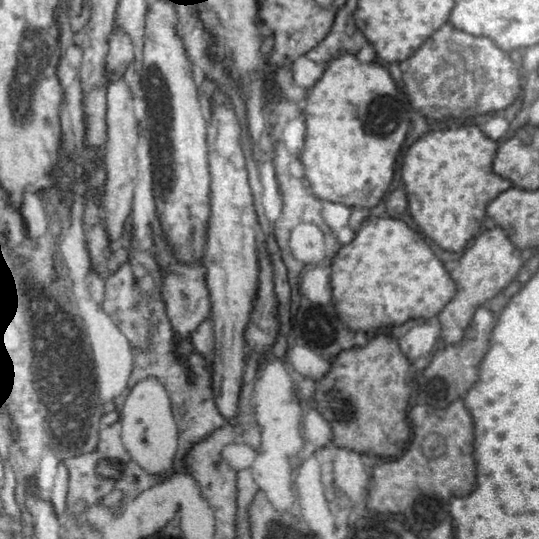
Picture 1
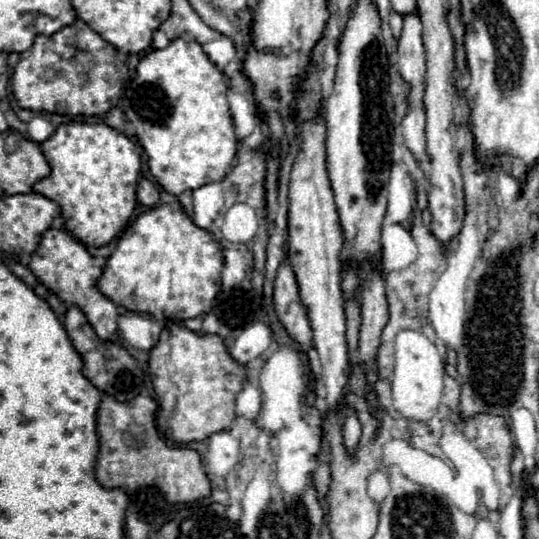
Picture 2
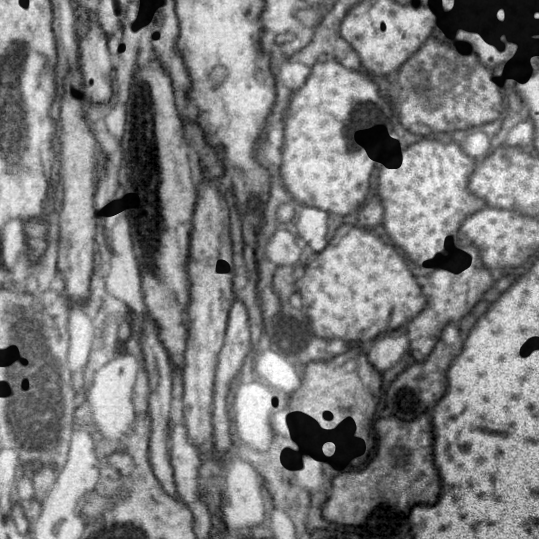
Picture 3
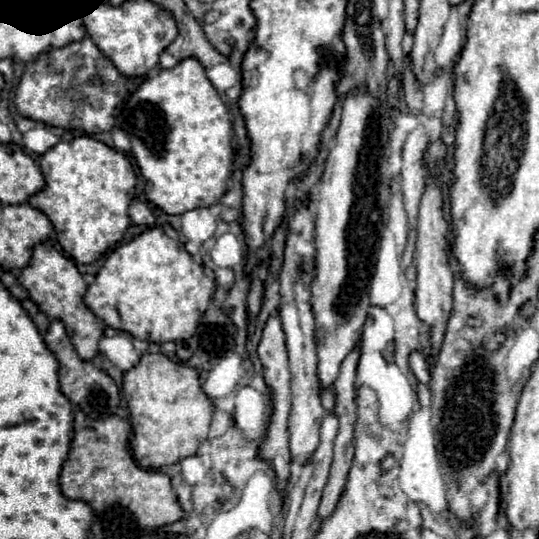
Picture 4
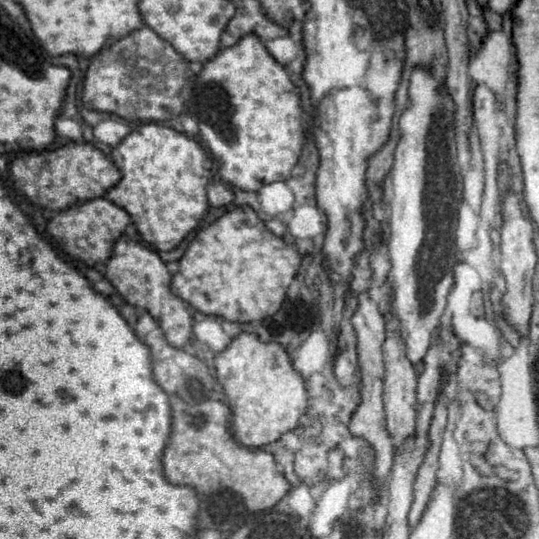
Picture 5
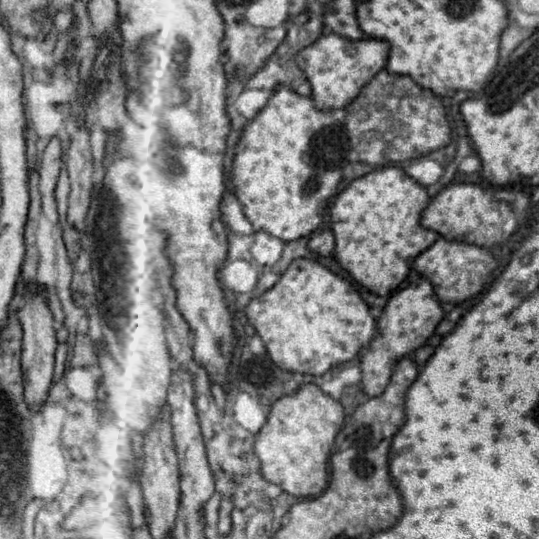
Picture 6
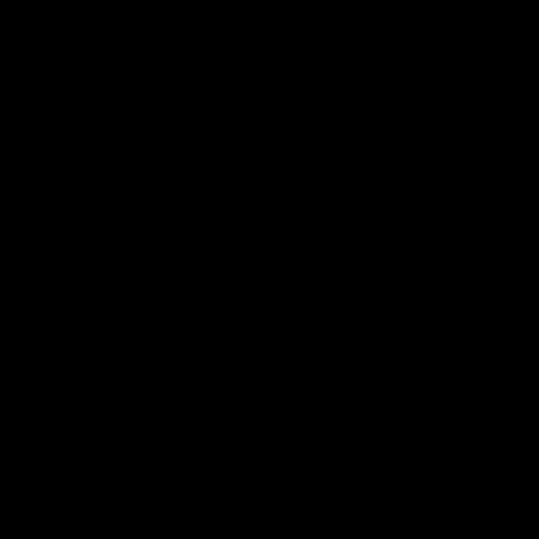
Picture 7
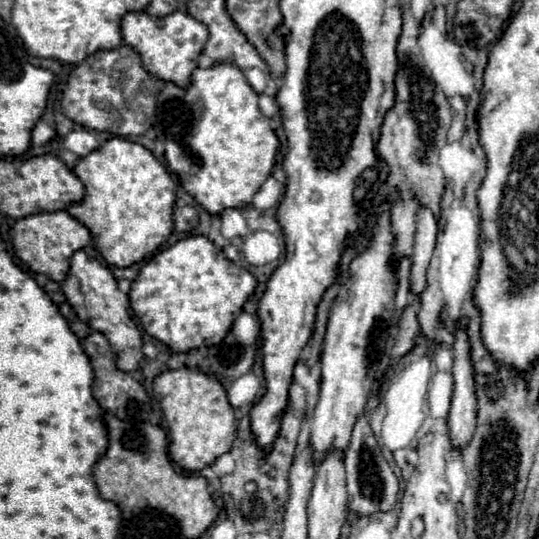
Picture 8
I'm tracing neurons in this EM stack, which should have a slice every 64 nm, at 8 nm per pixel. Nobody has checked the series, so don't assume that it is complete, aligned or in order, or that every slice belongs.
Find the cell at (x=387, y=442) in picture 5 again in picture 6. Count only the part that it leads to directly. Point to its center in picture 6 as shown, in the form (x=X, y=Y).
(x=196, y=482)

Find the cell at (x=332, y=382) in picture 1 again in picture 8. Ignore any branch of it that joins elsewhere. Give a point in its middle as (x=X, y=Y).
(x=199, y=418)

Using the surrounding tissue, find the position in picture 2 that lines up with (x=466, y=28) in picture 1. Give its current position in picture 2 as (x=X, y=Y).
(x=58, y=24)

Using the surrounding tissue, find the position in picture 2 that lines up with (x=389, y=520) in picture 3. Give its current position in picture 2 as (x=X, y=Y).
(x=147, y=503)

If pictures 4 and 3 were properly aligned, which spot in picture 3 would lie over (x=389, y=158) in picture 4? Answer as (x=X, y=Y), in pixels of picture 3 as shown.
(x=125, y=151)

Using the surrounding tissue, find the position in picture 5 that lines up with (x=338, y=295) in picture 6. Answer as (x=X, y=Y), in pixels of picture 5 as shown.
(x=209, y=250)

